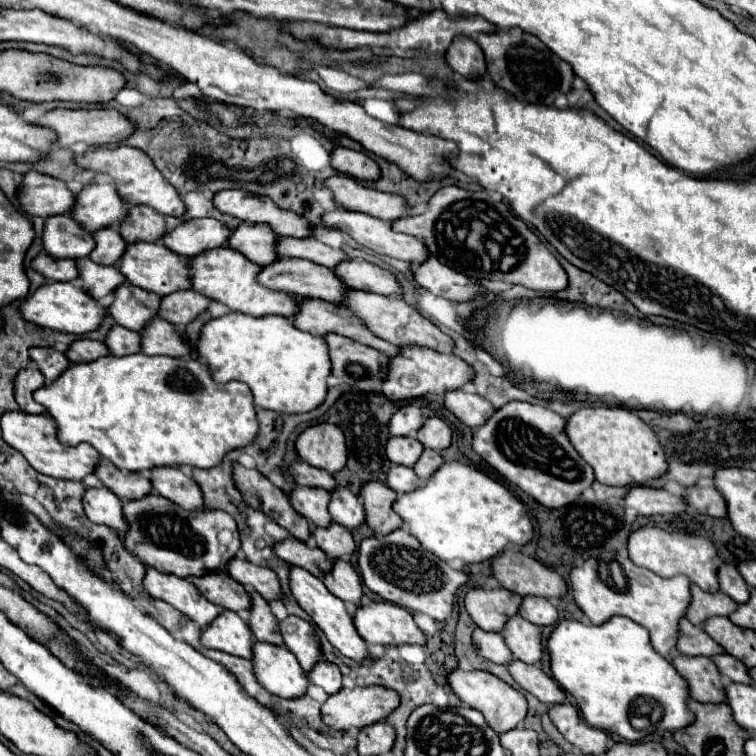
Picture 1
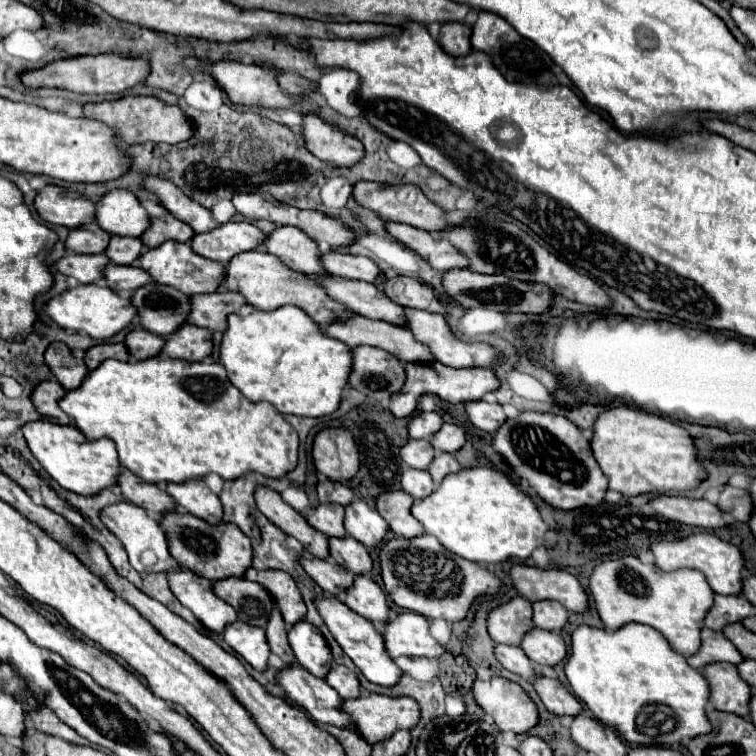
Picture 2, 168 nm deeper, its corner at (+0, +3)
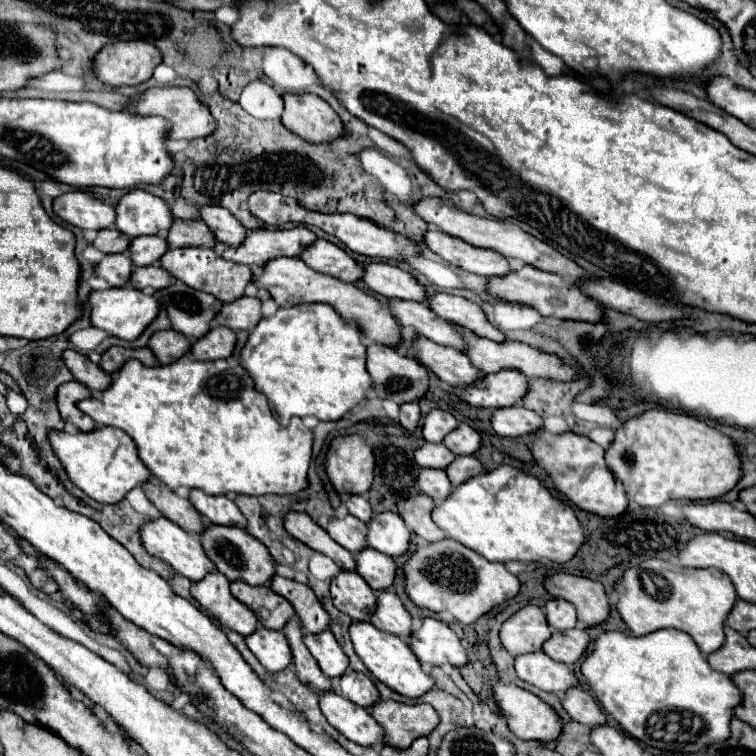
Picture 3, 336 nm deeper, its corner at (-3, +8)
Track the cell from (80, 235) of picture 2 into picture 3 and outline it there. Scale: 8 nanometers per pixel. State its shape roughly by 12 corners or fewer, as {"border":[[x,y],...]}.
{"border":[[104,229],[94,247],[104,253],[124,253],[130,239],[118,229]]}

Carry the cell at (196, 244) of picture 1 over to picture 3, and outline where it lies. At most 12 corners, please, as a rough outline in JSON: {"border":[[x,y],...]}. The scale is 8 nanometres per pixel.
{"border":[[306,227],[256,229],[222,257],[264,267],[300,257],[316,235]]}

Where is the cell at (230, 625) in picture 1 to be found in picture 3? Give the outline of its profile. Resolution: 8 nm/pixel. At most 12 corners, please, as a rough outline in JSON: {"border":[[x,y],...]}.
{"border":[[258,629],[246,643],[268,671],[292,665],[282,631]]}

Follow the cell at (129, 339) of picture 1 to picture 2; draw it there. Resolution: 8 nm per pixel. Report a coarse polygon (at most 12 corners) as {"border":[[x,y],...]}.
{"border":[[131,330],[125,346],[131,360],[145,360],[163,348],[163,336]]}

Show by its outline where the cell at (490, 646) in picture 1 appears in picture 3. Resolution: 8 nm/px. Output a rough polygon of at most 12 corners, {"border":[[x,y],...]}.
{"border":[[544,651],[518,655],[516,673],[542,691],[578,685],[568,665]]}

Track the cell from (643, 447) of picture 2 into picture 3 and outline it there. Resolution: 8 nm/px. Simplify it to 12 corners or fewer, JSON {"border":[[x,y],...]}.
{"border":[[646,411],[606,463],[630,501],[714,501],[742,479],[730,437]]}

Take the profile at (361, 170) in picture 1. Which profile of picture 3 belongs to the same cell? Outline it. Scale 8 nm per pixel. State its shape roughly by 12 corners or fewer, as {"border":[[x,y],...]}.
{"border":[[284,93],[286,129],[326,143],[342,135],[336,111],[318,95]]}

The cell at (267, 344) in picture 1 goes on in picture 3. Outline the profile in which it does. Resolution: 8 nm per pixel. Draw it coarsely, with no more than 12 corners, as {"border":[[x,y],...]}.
{"border":[[326,303],[264,317],[242,367],[286,427],[338,421],[372,379]]}

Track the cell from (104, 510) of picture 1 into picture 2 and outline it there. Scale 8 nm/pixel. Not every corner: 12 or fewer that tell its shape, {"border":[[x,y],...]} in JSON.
{"border":[[131,502],[99,518],[121,540],[137,572],[169,572],[177,562],[157,518]]}

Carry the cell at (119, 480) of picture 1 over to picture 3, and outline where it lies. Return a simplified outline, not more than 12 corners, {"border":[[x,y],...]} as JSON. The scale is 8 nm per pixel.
{"border":[[144,483],[156,509],[182,527],[202,535],[206,519],[188,499],[168,487]]}

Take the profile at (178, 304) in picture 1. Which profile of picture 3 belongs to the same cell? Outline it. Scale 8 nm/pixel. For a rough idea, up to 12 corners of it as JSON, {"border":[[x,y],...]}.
{"border":[[258,297],[224,303],[212,325],[252,331],[262,319]]}

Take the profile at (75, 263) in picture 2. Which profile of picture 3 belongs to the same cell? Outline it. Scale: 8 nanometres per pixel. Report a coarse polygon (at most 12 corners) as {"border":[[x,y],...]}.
{"border":[[126,253],[106,255],[96,275],[124,287],[134,271]]}

